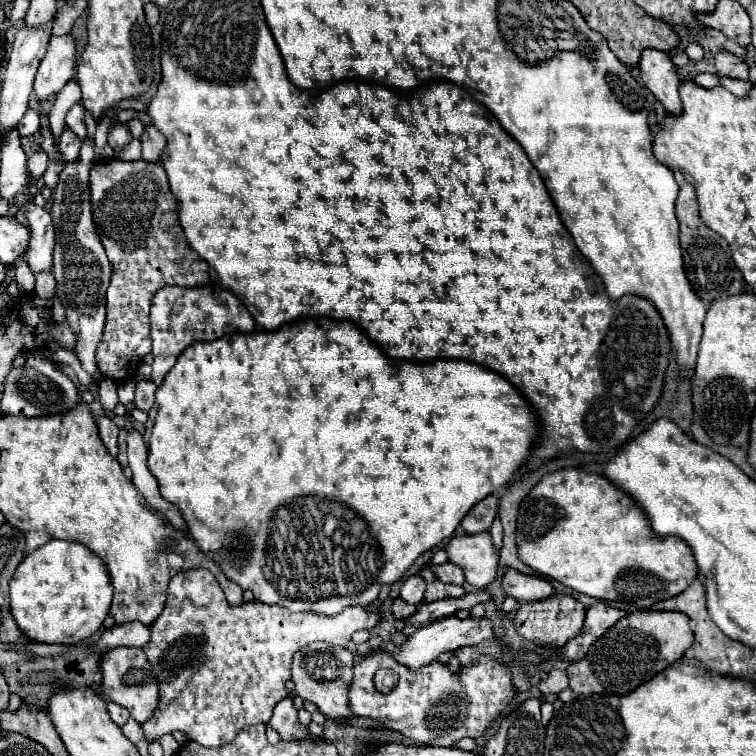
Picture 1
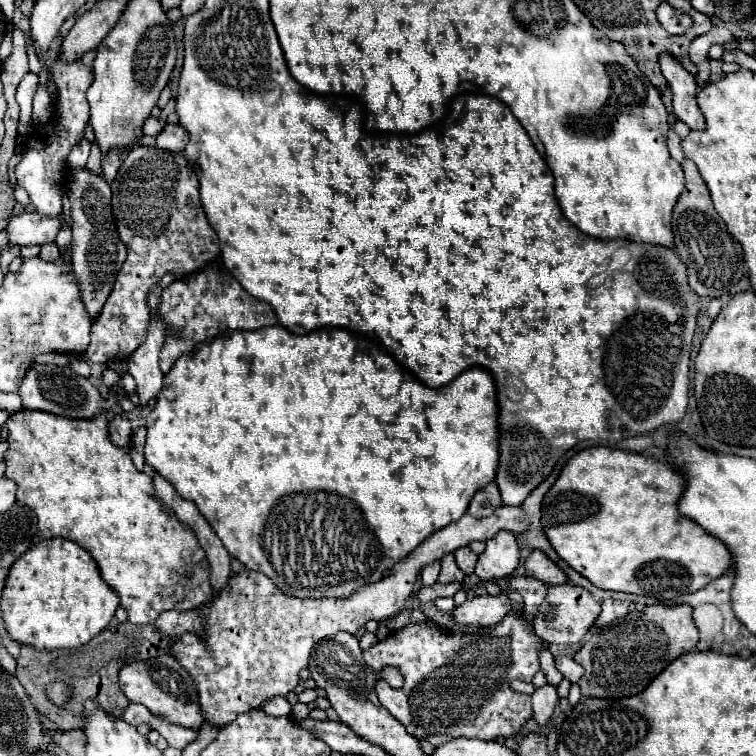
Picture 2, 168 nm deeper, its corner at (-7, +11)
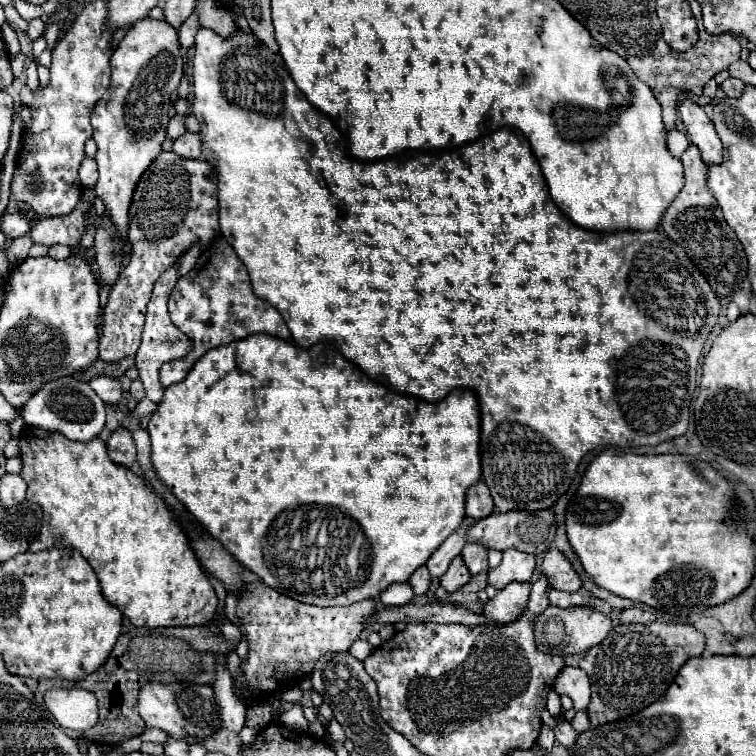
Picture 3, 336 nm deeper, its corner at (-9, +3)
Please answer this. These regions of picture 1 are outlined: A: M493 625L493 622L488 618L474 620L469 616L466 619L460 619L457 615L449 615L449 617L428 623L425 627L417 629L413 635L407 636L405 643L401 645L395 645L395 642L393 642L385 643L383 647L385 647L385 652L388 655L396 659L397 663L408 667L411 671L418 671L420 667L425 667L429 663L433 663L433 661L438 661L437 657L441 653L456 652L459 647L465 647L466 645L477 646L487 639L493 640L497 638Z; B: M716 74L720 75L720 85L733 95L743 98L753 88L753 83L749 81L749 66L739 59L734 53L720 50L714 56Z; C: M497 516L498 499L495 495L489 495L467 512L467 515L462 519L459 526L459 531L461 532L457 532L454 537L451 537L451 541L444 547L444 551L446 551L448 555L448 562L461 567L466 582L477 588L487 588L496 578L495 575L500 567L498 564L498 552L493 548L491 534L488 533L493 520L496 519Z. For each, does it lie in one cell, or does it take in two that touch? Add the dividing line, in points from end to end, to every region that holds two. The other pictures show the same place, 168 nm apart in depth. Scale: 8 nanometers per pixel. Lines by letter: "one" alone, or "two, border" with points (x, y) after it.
A: one
B: two, border (720, 76), (724, 75), (747, 80)
C: two, border (460, 532), (474, 533), (487, 532)

